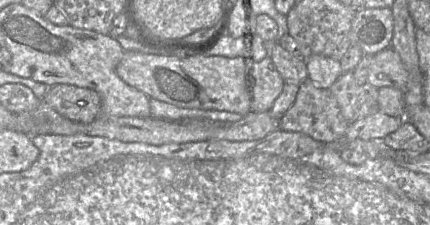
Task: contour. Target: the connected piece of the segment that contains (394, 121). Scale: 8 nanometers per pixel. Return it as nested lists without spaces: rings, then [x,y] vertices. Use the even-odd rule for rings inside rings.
[[[378,111],[349,124],[346,139],[383,140],[396,131],[405,117],[395,117]]]

